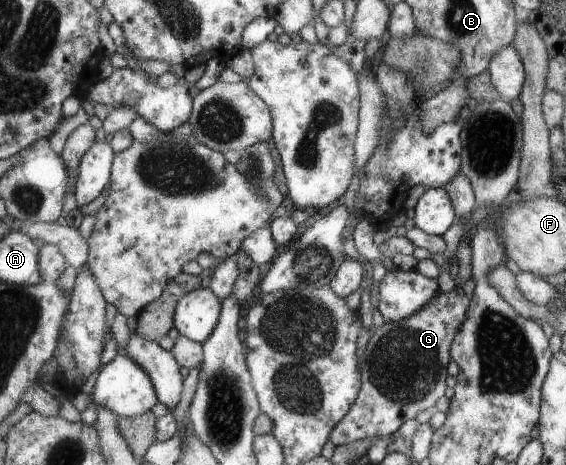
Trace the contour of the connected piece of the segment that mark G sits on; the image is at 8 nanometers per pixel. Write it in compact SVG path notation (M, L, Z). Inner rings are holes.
M467 279L459 291L452 290L447 294L440 294L433 298L417 313L411 317L397 322L385 321L381 326L370 329L369 340L365 348L365 360L361 364L361 388L360 393L356 394L347 414L336 422L336 425L329 433L328 440L334 446L371 438L371 436L396 434L397 428L413 418L419 410L431 408L433 402L443 395L445 390L445 366L450 361L449 344L452 344L453 334L460 328L461 321L467 312L469 299L472 295L473 279Z

